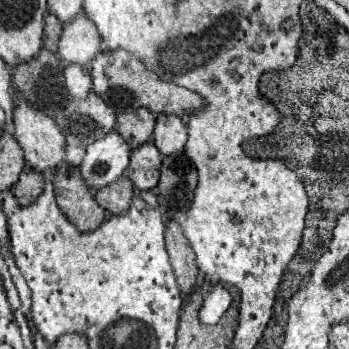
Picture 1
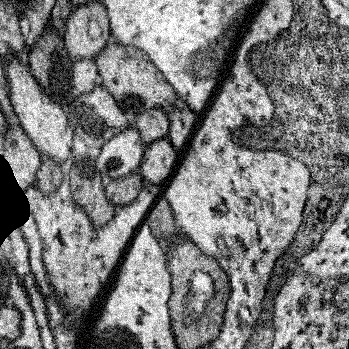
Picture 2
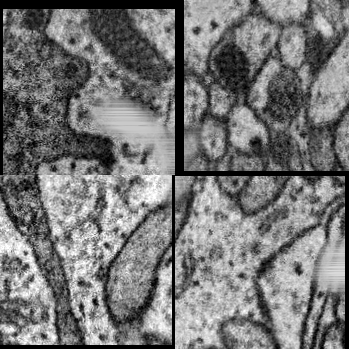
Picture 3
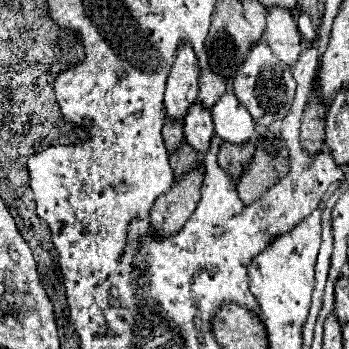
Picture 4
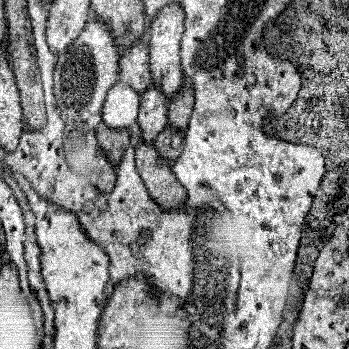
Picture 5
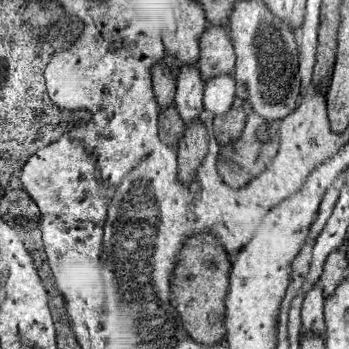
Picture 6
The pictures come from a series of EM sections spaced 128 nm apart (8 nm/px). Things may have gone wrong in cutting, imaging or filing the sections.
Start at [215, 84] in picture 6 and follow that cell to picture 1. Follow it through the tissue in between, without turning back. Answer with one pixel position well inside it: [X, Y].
[106, 160]

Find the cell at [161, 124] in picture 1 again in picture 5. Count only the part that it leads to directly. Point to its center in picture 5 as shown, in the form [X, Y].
[167, 29]

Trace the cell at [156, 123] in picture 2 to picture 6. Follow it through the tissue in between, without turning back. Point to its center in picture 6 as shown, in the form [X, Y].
[216, 59]

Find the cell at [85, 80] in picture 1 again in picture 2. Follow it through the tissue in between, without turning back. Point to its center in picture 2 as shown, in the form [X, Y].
[85, 73]

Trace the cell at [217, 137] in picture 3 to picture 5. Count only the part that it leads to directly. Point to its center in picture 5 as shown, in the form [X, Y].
[152, 119]

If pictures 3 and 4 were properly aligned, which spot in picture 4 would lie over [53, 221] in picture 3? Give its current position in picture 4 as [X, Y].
[55, 230]

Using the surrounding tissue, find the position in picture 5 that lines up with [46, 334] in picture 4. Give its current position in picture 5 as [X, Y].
[302, 334]

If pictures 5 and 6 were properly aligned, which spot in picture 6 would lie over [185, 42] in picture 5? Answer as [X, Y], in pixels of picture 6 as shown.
[164, 43]

